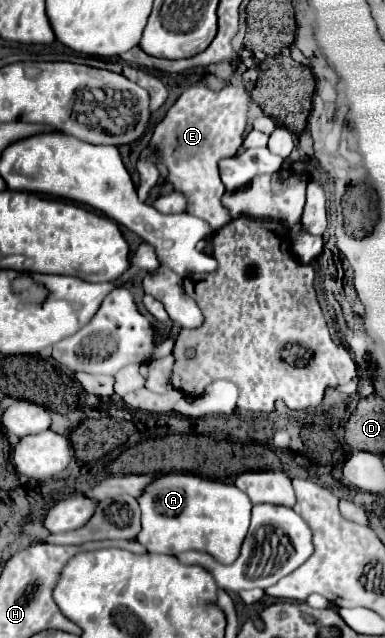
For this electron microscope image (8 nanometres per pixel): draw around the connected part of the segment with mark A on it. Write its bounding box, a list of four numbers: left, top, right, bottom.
[137,474,251,564]

